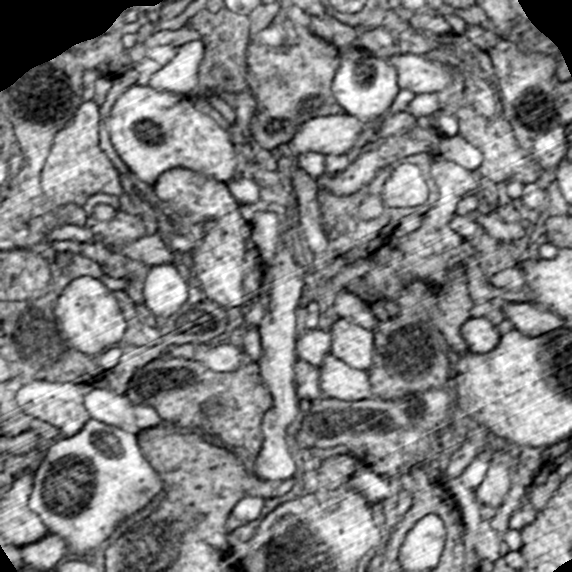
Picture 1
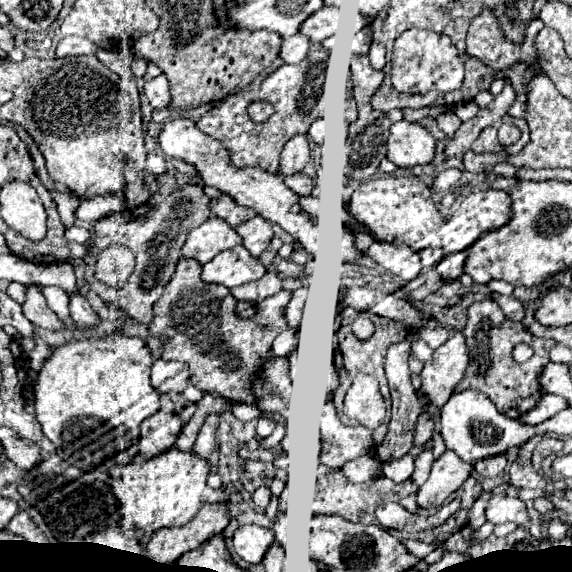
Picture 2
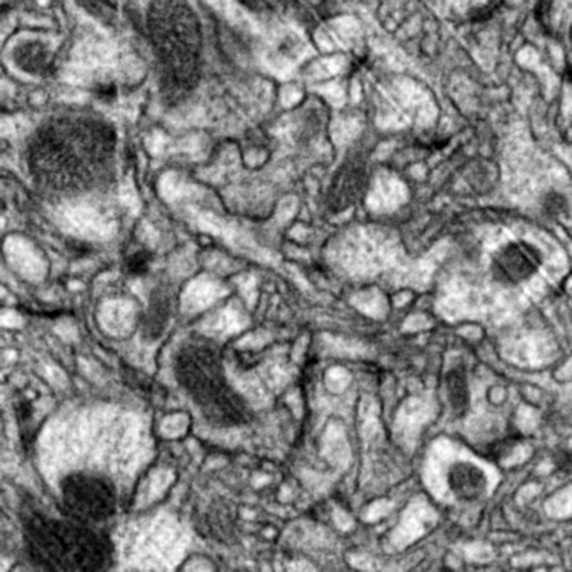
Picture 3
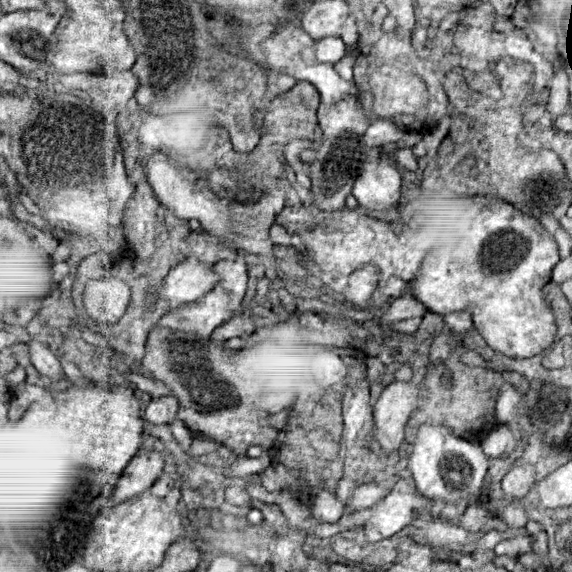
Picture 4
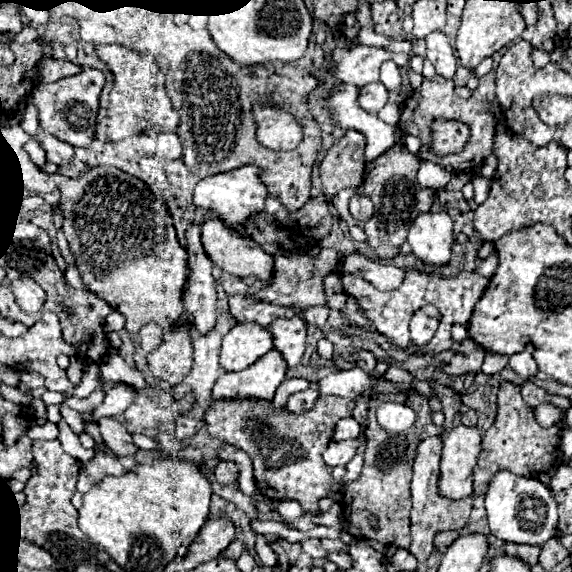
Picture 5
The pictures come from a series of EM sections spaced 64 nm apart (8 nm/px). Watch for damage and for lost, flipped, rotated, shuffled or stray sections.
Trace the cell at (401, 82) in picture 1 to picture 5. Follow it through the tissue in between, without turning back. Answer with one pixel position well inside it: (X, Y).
(460, 562)

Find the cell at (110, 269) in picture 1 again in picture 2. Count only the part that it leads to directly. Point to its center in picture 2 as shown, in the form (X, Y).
(449, 122)

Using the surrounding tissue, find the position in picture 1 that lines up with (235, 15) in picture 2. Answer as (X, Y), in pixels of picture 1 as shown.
(144, 482)

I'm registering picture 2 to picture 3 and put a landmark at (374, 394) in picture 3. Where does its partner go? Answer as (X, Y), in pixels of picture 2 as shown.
(401, 351)

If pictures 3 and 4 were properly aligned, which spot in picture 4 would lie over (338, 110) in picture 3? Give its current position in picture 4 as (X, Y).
(328, 96)

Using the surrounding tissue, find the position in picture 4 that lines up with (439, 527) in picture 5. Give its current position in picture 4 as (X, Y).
(365, 483)

